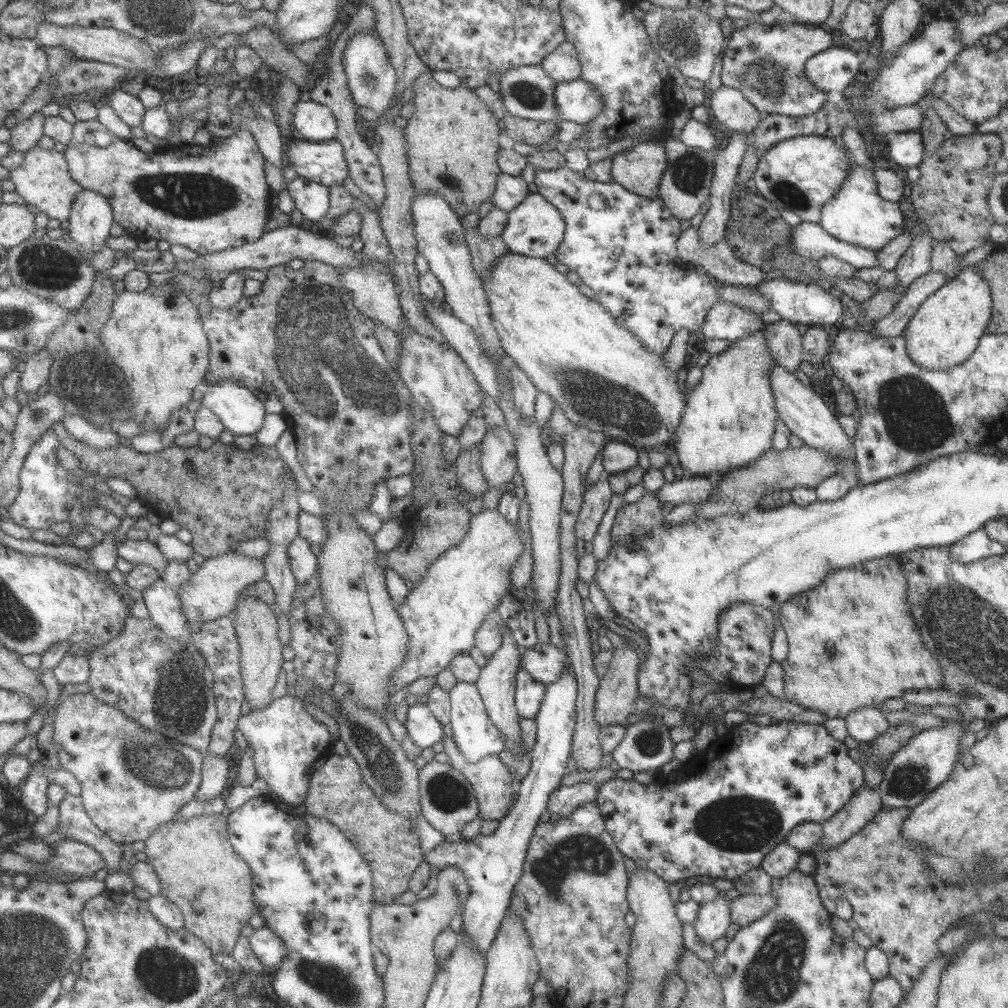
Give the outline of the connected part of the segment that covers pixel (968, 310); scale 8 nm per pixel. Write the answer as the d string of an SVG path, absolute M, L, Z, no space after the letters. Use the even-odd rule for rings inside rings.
M965 266L959 275L933 292L907 322L902 332L904 347L919 369L947 370L965 362L986 332L991 317L991 291L987 281Z

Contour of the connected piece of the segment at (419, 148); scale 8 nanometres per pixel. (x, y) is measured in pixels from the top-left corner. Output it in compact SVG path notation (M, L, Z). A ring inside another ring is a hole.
M429 69L412 82L411 88L414 90L412 101L415 110L411 118L406 119L407 124L402 128L402 133L408 144L406 155L412 190L443 197L457 216L476 212L479 204L490 200L496 189L496 178L500 173L496 152L506 143L501 128L495 123L494 114L486 109L472 89L464 85L454 89L442 87L431 78Z

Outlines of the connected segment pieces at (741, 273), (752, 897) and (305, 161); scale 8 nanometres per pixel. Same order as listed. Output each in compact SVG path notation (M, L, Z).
M684 224L675 244L677 256L683 263L692 269L699 267L702 273L720 283L753 287L765 281L766 274L759 268L733 256L725 239L705 248L699 244L697 235L697 227Z
M740 894L738 897L730 900L729 920L735 922L739 927L745 926L759 918L762 914L770 911L770 908L776 903L776 898L767 894Z
M295 137L287 143L284 156L285 165L293 168L298 177L325 186L342 184L347 178L343 147L335 139L315 142Z

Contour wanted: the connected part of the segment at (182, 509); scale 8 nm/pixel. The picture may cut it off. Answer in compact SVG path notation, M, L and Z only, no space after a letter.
M56 421L52 426L62 442L83 465L97 474L111 478L124 478L138 490L139 497L161 519L172 519L180 526L188 529L192 534L195 552L206 559L218 557L220 554L232 552L232 546L241 541L261 538L269 524L270 510L282 500L283 487L295 483L292 473L279 457L275 447L256 445L249 452L238 449L234 444L224 445L215 441L209 449L181 447L175 444L154 453L141 453L133 447L120 445L118 448L97 450L80 440L77 440L64 425L63 421Z

